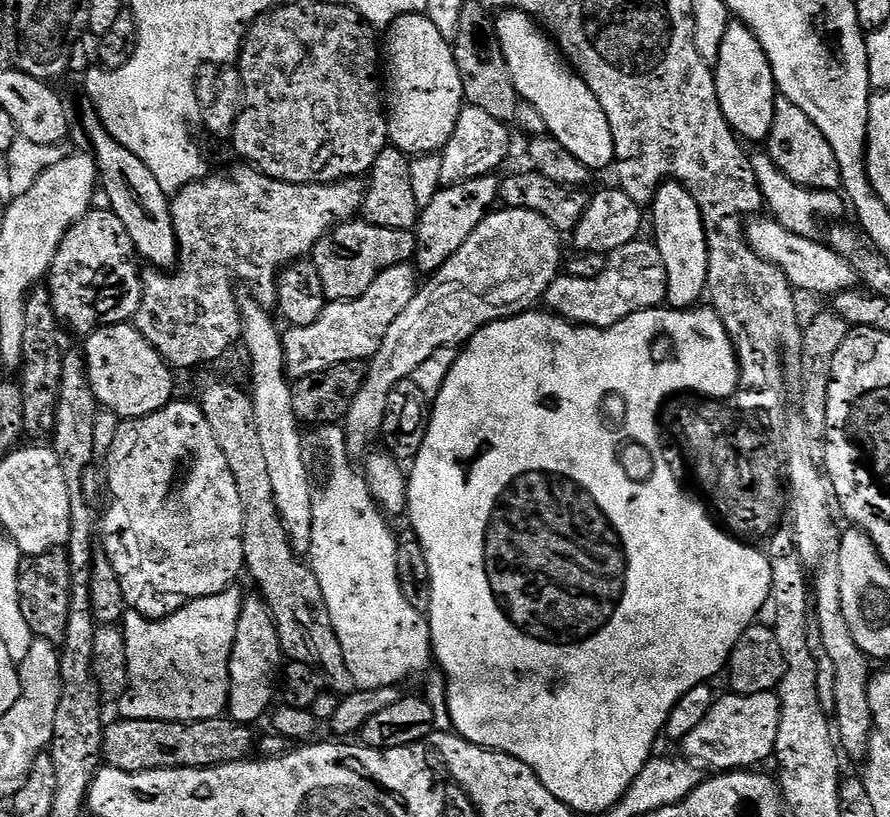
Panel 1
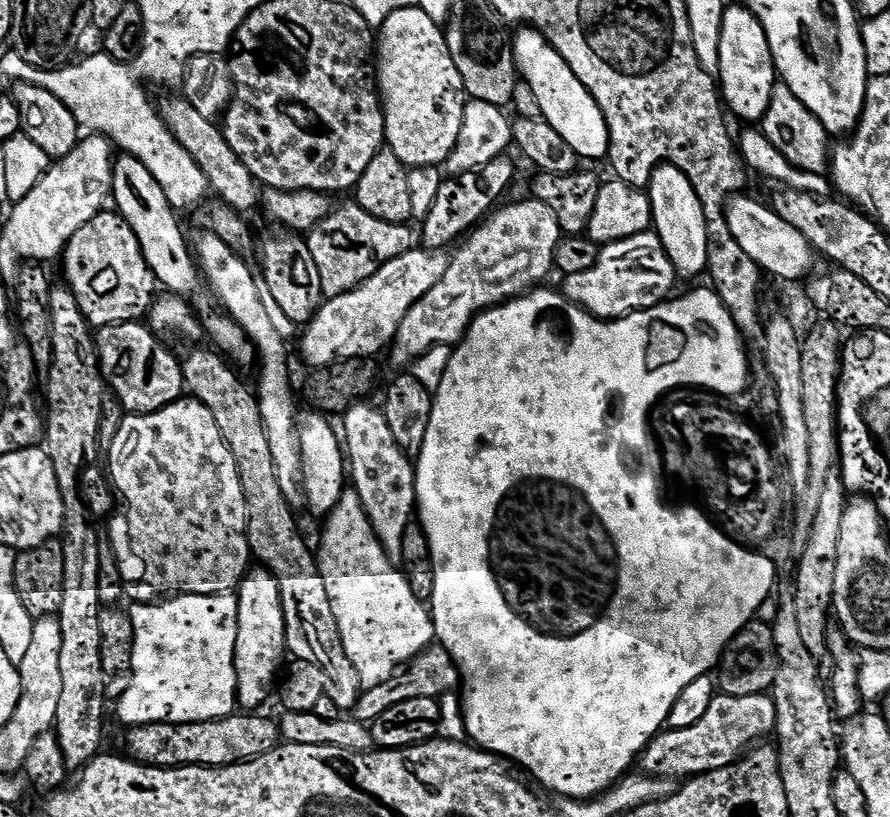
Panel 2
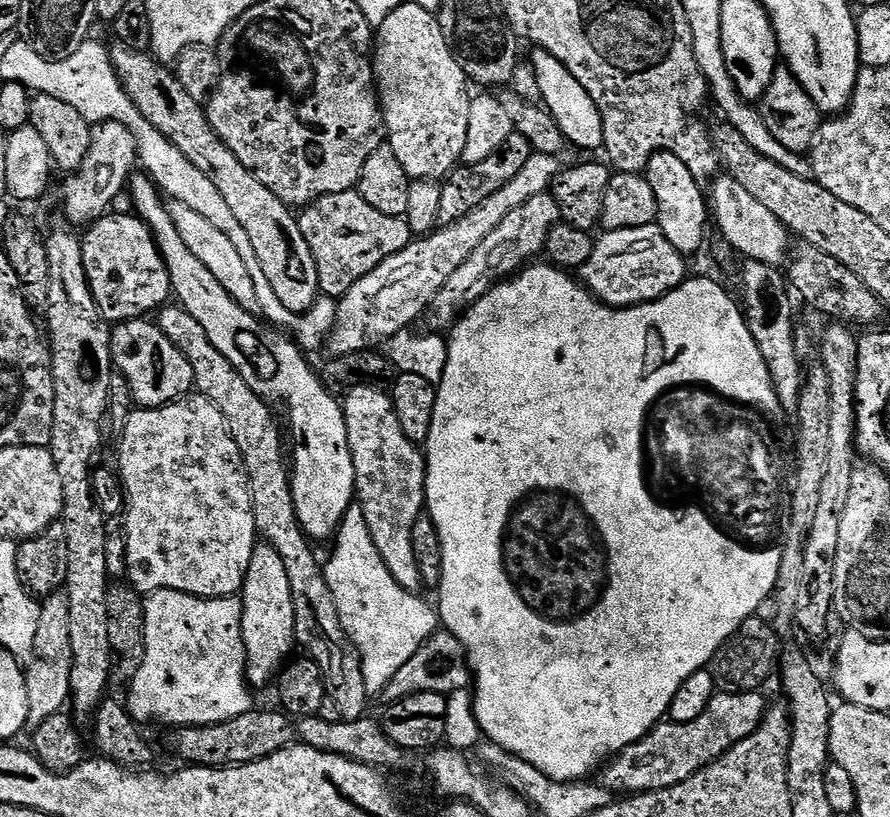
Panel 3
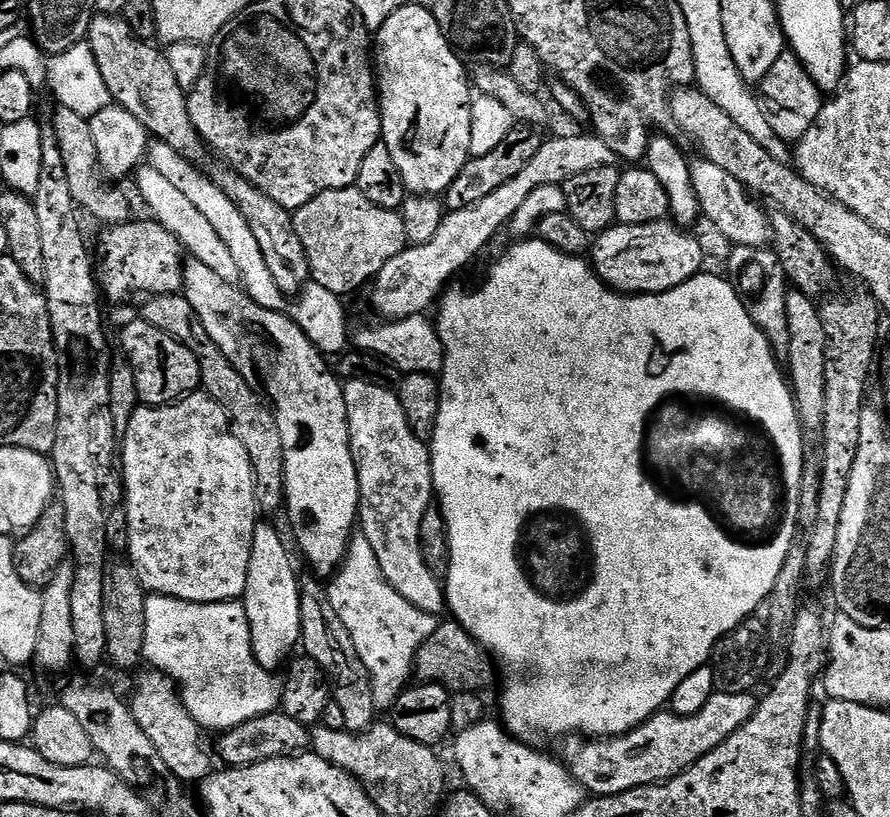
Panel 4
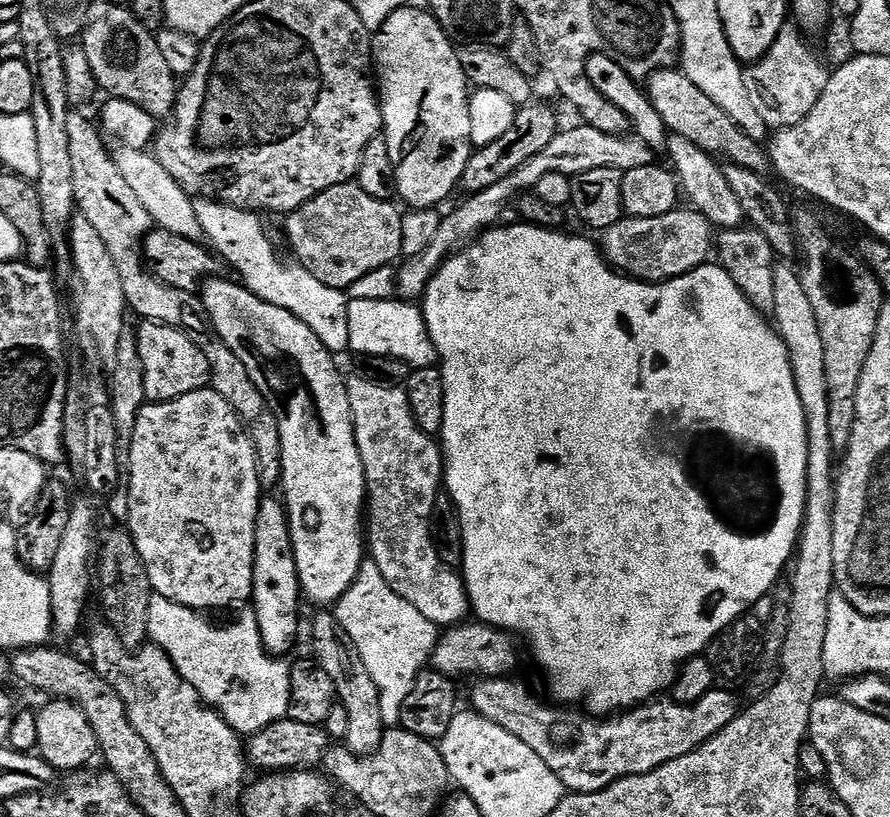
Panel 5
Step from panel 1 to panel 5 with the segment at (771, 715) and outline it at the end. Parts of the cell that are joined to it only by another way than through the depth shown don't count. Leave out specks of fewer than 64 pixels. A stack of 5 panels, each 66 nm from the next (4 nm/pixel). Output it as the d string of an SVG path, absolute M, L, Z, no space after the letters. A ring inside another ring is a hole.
M516 678L477 679L473 683L476 685L472 688L471 707L526 742L526 746L558 774L569 793L606 790L606 786L622 778L658 770L663 764L674 762L674 758L698 750L698 746L726 730L738 714L735 698L719 690L708 692L693 704L656 698L611 718L597 718L592 714L579 716L576 710L551 712L536 701L535 694L522 681L512 679Z

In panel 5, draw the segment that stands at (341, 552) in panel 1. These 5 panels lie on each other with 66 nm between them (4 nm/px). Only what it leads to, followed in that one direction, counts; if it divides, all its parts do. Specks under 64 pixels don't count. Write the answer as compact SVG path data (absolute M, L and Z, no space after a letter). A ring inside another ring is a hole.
M365 558L358 570L358 576L344 596L336 601L334 615L339 624L344 625L344 632L352 640L352 645L358 650L370 678L374 678L374 686L378 686L378 702L382 706L382 722L385 726L396 726L400 722L402 702L414 690L414 682L418 674L425 671L426 665L431 661L432 652L436 648L438 627L435 622L420 614L418 610L400 598L390 588L389 583L382 576L378 566L371 558Z

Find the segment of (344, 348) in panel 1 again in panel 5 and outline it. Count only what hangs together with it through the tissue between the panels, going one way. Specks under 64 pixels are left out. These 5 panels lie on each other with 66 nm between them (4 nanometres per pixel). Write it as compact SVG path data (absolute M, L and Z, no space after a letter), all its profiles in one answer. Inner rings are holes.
M580 122L577 128L568 128L565 132L564 129L557 131L556 137L552 139L550 146L546 146L546 150L534 154L530 162L514 170L514 174L502 178L502 182L494 182L494 186L486 190L471 193L465 204L458 205L449 216L445 215L441 219L438 234L434 237L432 245L422 254L413 256L404 262L408 264L399 265L400 273L396 276L396 284L400 287L399 295L409 302L419 301L424 291L428 289L432 275L439 270L441 264L461 246L475 240L481 232L487 232L489 228L499 225L503 221L500 219L503 218L504 211L511 204L513 207L517 198L535 189L536 184L542 182L542 178L546 178L546 174L562 174L575 178L586 174L586 170L602 170L603 168L626 173L630 170L638 170L638 166L653 163L653 160L654 153L650 145L635 134L622 136L602 134L602 130L590 126L587 122Z

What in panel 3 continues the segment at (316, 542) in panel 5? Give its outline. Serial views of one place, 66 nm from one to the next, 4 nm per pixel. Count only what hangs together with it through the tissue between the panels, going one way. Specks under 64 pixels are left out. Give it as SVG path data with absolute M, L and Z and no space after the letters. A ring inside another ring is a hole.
M147 174L133 175L126 185L126 192L131 197L131 211L144 221L156 237L156 245L166 262L179 307L186 309L190 318L194 318L194 322L206 330L210 346L214 346L214 350L218 350L218 354L222 354L222 358L226 358L226 362L238 370L250 390L269 401L281 400L284 403L288 411L286 432L292 435L290 475L296 521L309 541L331 541L340 529L346 510L353 507L356 494L354 462L350 458L343 403L332 397L333 389L325 383L321 373L312 372L308 365L309 357L295 339L262 322L255 311L238 306L238 302L234 302L226 290L222 290L218 278L214 278L214 274L202 266L199 258L190 254L178 230L174 230L168 204L162 199L160 189Z

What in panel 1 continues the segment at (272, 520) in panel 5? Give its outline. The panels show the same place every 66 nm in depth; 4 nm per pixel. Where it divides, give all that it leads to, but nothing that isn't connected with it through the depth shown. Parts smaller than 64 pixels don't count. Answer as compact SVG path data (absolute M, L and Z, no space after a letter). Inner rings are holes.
M253 594L240 605L236 641L228 667L227 715L237 724L249 726L255 725L255 720L262 719L264 711L266 716L273 707L272 699L277 699L278 696L278 673L281 668L282 653L276 623L268 613L268 605L259 595Z

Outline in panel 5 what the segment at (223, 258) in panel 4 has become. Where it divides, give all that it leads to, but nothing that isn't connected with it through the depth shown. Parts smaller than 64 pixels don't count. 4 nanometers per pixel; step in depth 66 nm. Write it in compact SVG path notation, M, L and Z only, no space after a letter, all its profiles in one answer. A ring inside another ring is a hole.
M120 146L117 149L114 155L118 170L122 178L126 178L126 182L133 188L134 194L141 199L142 206L146 206L146 214L150 214L153 225L170 230L182 238L203 241L204 231L198 224L198 214L194 212L196 200L189 196L186 190L182 190L182 186L174 182L174 178L170 178L166 166L159 164L151 151L127 146Z

